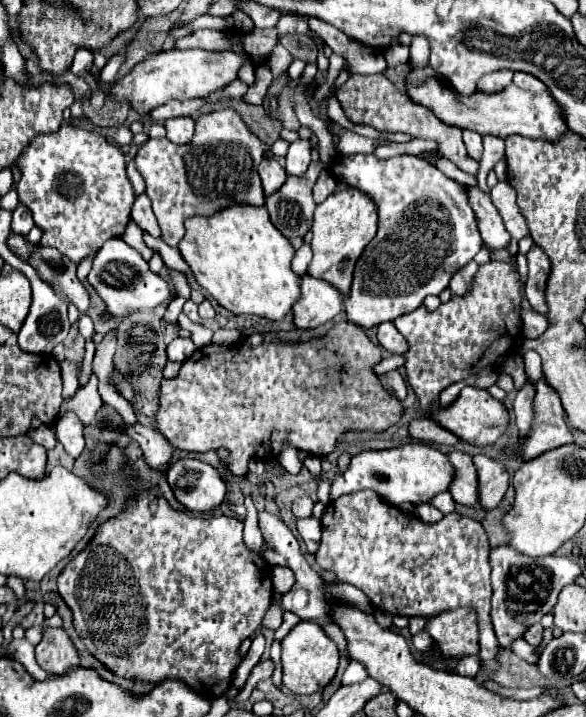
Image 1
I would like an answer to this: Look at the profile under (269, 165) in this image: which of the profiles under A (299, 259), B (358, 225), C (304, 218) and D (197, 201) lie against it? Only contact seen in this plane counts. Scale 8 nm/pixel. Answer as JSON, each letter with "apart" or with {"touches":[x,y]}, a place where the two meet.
{"A":"apart","B":"apart","C":{"touches":[278,189]},"D":{"touches":[260,178]}}

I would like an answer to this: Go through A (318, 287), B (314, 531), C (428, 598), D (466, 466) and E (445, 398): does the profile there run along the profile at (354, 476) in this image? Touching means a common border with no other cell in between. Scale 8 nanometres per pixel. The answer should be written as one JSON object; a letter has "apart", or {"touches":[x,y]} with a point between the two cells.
{"A":"apart","B":"apart","C":{"touches":[358,491]},"D":{"touches":[454,471]},"E":"apart"}

